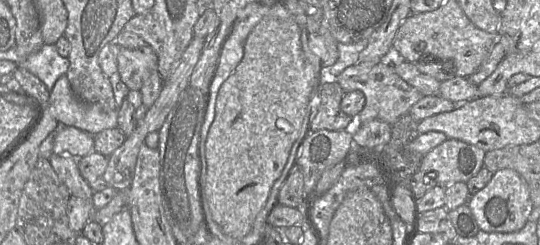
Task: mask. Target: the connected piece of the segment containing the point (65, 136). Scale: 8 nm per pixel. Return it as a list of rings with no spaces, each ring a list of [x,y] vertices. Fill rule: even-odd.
[[[72,126],[59,127],[54,137],[53,153],[82,158],[95,151],[94,135]]]

